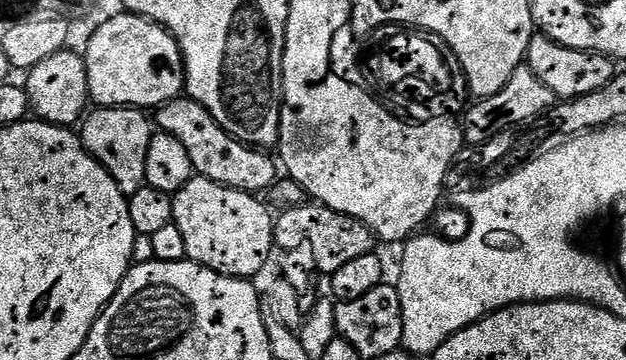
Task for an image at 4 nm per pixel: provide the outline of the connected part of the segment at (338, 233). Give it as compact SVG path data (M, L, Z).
M306 201L300 207L284 208L276 216L273 225L273 242L282 252L297 253L307 248L318 272L332 273L343 269L347 261L355 261L355 257L374 254L375 236L373 230L363 221L355 217L347 217L329 207L323 207L316 201Z

